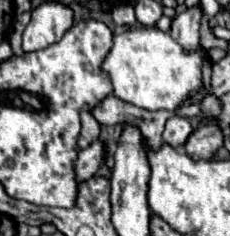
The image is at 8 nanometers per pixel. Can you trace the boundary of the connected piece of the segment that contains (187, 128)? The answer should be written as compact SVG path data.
M172 116L166 120L166 128L162 132L162 140L164 144L170 144L174 148L182 146L186 142L186 138L192 134L192 126L188 122L188 118L182 116Z

